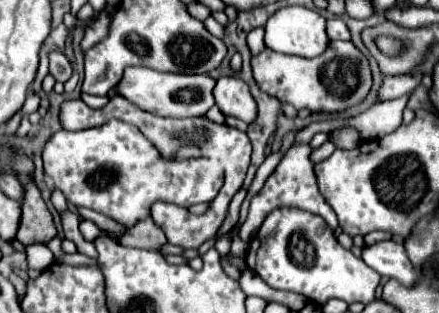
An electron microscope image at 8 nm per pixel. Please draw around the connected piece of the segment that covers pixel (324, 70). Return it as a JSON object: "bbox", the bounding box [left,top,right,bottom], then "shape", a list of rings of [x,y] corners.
{"bbox":[251,41,371,113],"shape":[[[331,41],[325,53],[313,59],[295,57],[295,55],[277,55],[271,49],[265,49],[257,57],[251,59],[253,77],[257,85],[279,101],[291,103],[297,111],[309,107],[313,113],[317,111],[345,111],[355,103],[363,101],[371,89],[371,71],[367,59],[359,53],[359,49],[351,41]]]}

